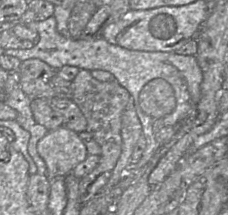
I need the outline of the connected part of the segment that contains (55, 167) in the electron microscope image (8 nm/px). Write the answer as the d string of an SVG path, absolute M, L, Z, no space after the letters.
M64 125L48 131L37 143L37 151L46 164L49 179L65 178L88 156L79 134Z

